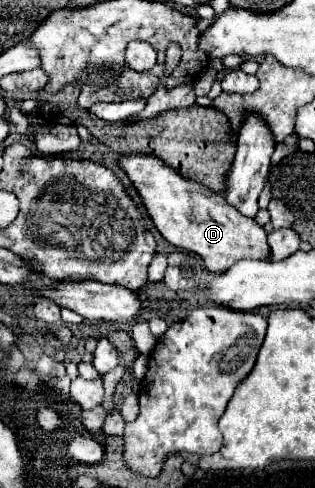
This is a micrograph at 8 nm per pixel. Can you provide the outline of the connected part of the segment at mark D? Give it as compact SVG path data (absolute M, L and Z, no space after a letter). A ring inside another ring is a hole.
M126 154L118 156L118 166L128 174L130 182L138 190L148 216L156 230L174 246L196 252L206 262L206 268L214 274L222 274L234 262L242 258L268 260L268 242L262 226L252 218L244 218L234 206L230 206L222 194L216 194L192 182L172 170L166 162L152 154Z

